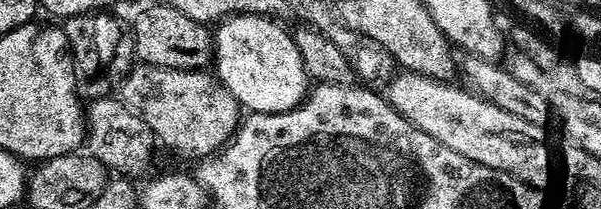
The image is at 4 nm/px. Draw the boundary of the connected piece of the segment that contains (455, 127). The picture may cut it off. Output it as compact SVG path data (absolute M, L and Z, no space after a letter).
M399 71L386 86L385 96L413 127L425 131L425 135L433 135L433 139L445 147L453 147L457 155L508 173L526 185L546 186L551 177L551 153L539 138L540 128L463 89L458 89L455 83L437 81L421 73Z

